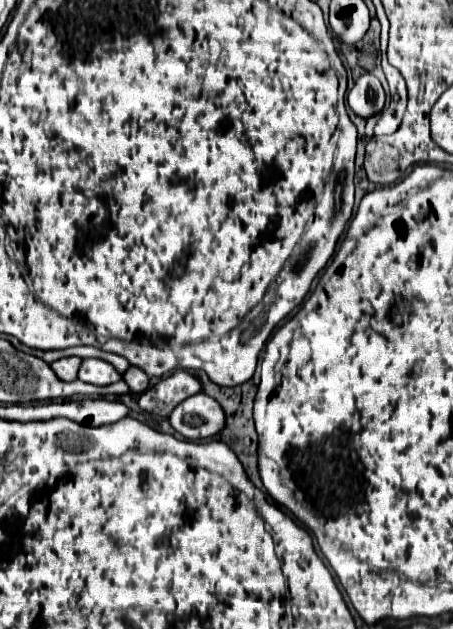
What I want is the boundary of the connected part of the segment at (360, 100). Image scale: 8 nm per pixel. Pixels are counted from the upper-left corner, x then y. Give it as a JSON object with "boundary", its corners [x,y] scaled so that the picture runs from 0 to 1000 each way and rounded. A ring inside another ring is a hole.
{"boundary":[[[801,118],[775,140],[766,162],[792,188],[819,188],[837,181],[850,169],[850,146],[841,130],[823,118]]]}

